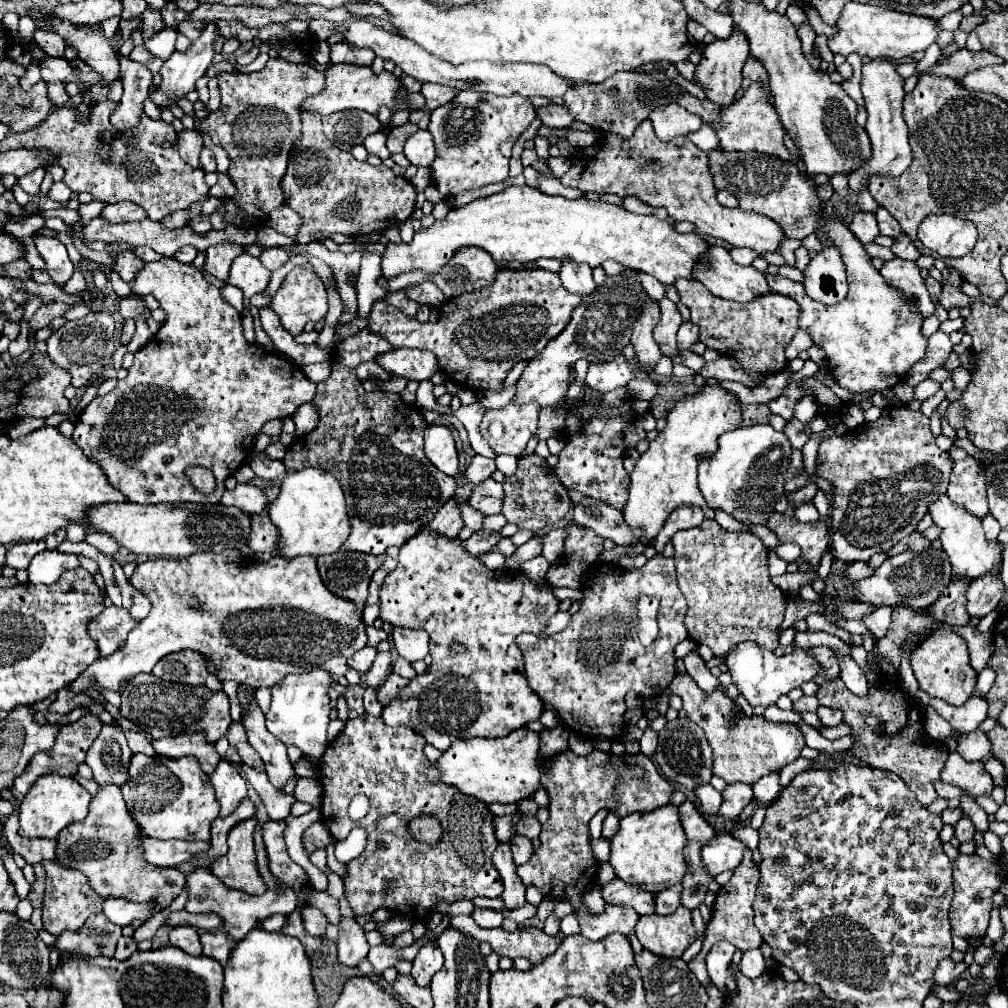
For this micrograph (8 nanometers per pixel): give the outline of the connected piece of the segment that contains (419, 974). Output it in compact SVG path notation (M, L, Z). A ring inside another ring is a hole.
M427 943L419 949L417 957L413 959L413 979L421 987L429 987L433 975L443 967L443 955L437 947L437 943Z

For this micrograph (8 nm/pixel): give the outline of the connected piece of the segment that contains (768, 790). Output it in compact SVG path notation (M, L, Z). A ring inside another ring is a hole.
M773 771L771 775L765 775L763 779L759 779L753 785L753 795L759 803L769 805L771 801L775 801L775 797L781 791L781 783L779 783L779 771Z

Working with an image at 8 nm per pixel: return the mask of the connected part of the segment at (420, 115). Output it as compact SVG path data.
M427 109L413 111L411 117L409 117L409 121L415 123L419 129L427 129L427 125L429 125L429 111L427 111Z

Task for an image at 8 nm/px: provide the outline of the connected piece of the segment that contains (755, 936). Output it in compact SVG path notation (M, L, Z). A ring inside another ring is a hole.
M745 849L745 855L743 855L743 861L737 865L733 877L729 879L727 885L723 885L717 893L717 899L715 899L715 905L713 905L713 917L711 921L707 923L707 931L705 931L705 939L703 939L703 947L699 951L699 955L689 963L689 971L695 973L695 977L699 979L699 983L703 985L703 989L707 989L711 983L709 983L709 975L707 975L707 969L705 969L705 955L709 953L709 949L725 939L729 941L731 945L735 945L737 949L741 951L747 951L747 949L755 949L763 943L759 931L755 929L753 925L753 899L755 899L755 891L757 891L757 883L759 883L759 869L753 867L753 859L751 859L751 849Z

